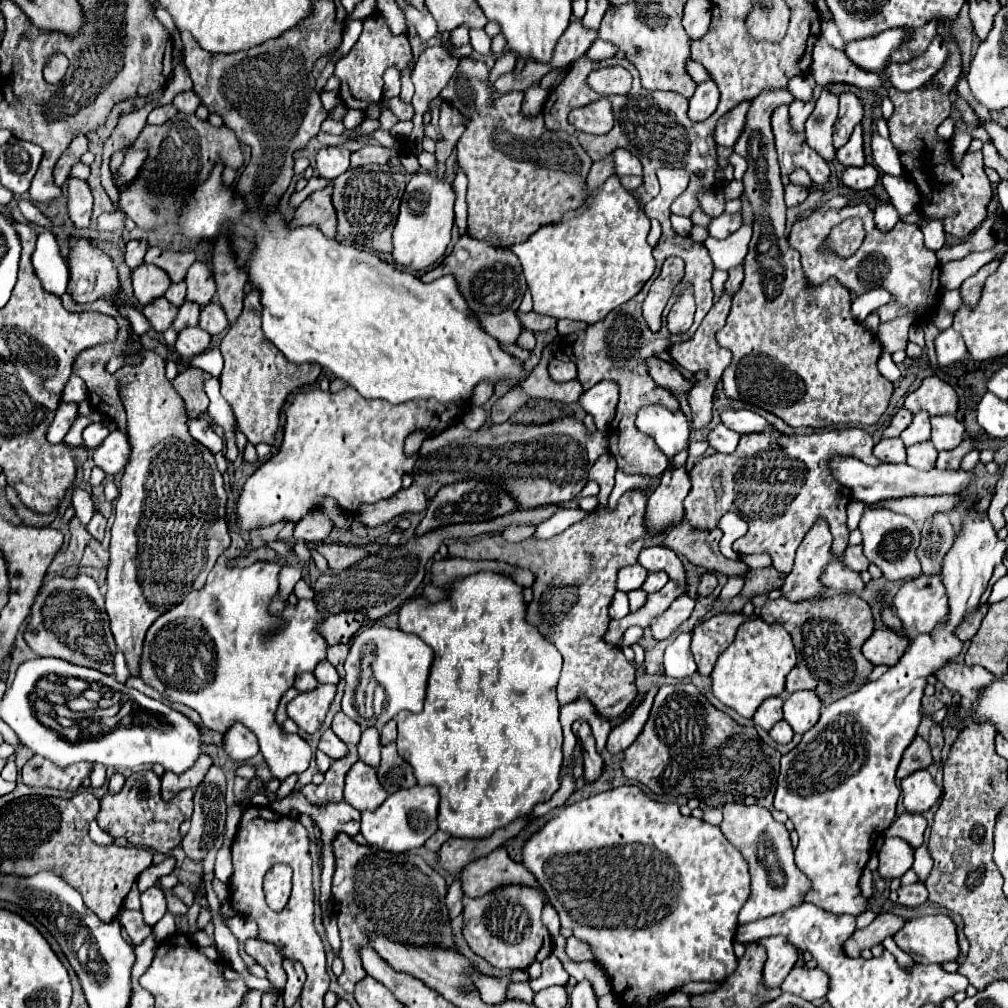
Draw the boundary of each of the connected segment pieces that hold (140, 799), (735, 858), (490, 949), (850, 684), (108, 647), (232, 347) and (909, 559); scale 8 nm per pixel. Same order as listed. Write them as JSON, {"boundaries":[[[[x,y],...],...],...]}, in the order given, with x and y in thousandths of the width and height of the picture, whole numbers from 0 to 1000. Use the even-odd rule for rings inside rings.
{"boundaries":[[[[133,765],[125,773],[119,787],[115,787],[115,789],[105,787],[99,793],[99,807],[97,807],[95,814],[111,830],[125,830],[131,838],[147,840],[147,842],[153,842],[157,846],[167,848],[181,834],[181,830],[177,826],[177,820],[183,813],[187,813],[190,809],[191,792],[192,785],[184,783],[165,797],[159,791],[159,773],[157,773],[157,769],[153,765],[143,765],[143,767]]],[[[617,779],[613,783],[577,793],[569,799],[558,801],[536,824],[526,828],[520,838],[518,838],[518,858],[532,870],[536,876],[540,888],[544,890],[546,898],[554,904],[558,920],[565,920],[569,924],[569,930],[575,934],[581,934],[595,959],[601,963],[607,975],[609,987],[617,989],[619,995],[623,997],[647,997],[653,991],[661,989],[667,985],[675,975],[685,975],[685,973],[714,973],[728,965],[730,961],[730,947],[726,941],[726,934],[730,928],[732,920],[732,904],[738,898],[738,894],[744,888],[744,868],[742,868],[742,858],[738,856],[736,848],[732,842],[728,842],[722,832],[714,826],[712,820],[698,816],[688,811],[679,811],[673,803],[671,797],[653,797],[643,793],[633,781],[629,779]]],[[[500,878],[492,880],[478,892],[468,892],[464,888],[458,890],[458,930],[464,939],[478,951],[482,951],[494,963],[510,963],[524,961],[530,953],[538,953],[548,945],[548,932],[538,916],[538,902],[542,898],[542,890],[522,878]]],[[[831,588],[827,592],[790,598],[780,592],[772,592],[758,598],[754,612],[762,618],[774,618],[786,630],[792,658],[780,672],[778,686],[782,689],[802,684],[808,686],[817,699],[823,699],[833,691],[851,686],[859,678],[861,668],[867,664],[865,658],[853,648],[853,634],[861,634],[867,626],[865,608],[861,598],[847,588]]],[[[75,570],[71,574],[54,572],[50,578],[42,578],[42,582],[36,590],[36,596],[30,604],[30,618],[28,618],[28,624],[24,626],[24,634],[26,634],[28,642],[38,652],[63,654],[67,658],[89,662],[89,664],[95,664],[95,666],[101,666],[101,668],[113,672],[113,648],[111,648],[111,644],[115,644],[115,638],[113,638],[111,626],[109,626],[109,616],[107,616],[107,610],[103,604],[103,592],[99,590],[95,576],[87,570]],[[48,594],[50,594],[50,606],[44,606]]],[[[250,287],[242,297],[242,307],[236,318],[228,324],[224,334],[218,340],[218,348],[222,352],[222,366],[218,372],[220,392],[228,400],[236,426],[244,432],[244,436],[254,439],[266,439],[270,441],[272,430],[276,426],[278,406],[284,398],[284,394],[306,380],[312,380],[317,372],[317,362],[313,360],[288,360],[282,356],[278,346],[266,336],[262,336],[260,324],[258,324],[258,293]]],[[[867,503],[859,505],[851,525],[855,527],[855,543],[857,551],[863,555],[863,559],[871,561],[881,576],[893,576],[893,574],[905,574],[913,570],[913,557],[909,553],[909,545],[913,541],[913,527],[909,519],[901,511],[887,509],[877,503]]]]}

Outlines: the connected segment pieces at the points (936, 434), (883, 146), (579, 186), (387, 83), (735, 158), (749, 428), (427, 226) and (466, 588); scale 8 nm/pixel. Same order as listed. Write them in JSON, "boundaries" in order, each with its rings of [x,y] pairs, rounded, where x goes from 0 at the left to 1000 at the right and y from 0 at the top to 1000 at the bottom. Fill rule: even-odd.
{"boundaries":[[[[933,412],[923,414],[925,420],[925,439],[931,447],[946,445],[956,436],[956,422],[946,412]]],[[[865,132],[863,138],[863,146],[865,146],[865,158],[867,164],[883,174],[897,174],[897,168],[893,166],[891,160],[891,148],[885,144],[883,138],[877,138],[873,132]]],[[[462,59],[460,68],[454,66],[452,74],[448,74],[446,82],[437,92],[437,98],[450,104],[464,118],[462,130],[454,138],[452,150],[454,162],[464,174],[464,233],[468,237],[488,241],[490,245],[508,245],[520,241],[536,225],[556,219],[562,209],[573,207],[581,199],[583,193],[579,193],[579,182],[587,158],[579,146],[569,134],[563,134],[562,130],[550,130],[548,146],[548,130],[540,126],[538,112],[522,116],[518,114],[518,92],[494,92],[490,86],[484,86],[484,68],[478,61],[470,66],[470,61]]],[[[386,67],[380,74],[381,79],[381,96],[389,98],[397,94],[397,70],[393,67]]],[[[726,152],[724,154],[724,164],[728,166],[728,178],[734,180],[738,176],[738,172],[740,172],[740,158],[736,154],[732,154],[732,152]]],[[[722,406],[714,410],[714,420],[730,430],[748,430],[766,424],[758,414],[740,406]]],[[[415,170],[405,180],[401,197],[397,203],[397,213],[391,225],[391,249],[389,255],[395,265],[419,269],[431,263],[446,241],[446,229],[450,223],[450,199],[452,189],[448,180],[435,178],[425,170]]],[[[476,566],[468,568],[456,576],[446,578],[444,592],[435,598],[427,598],[421,590],[415,590],[407,596],[403,596],[395,606],[395,624],[401,628],[415,630],[423,640],[431,646],[431,656],[427,660],[427,672],[425,672],[425,684],[423,684],[423,695],[419,707],[407,707],[397,705],[395,709],[395,747],[401,755],[405,755],[411,763],[411,769],[415,773],[415,779],[431,779],[437,785],[437,809],[435,809],[435,820],[448,830],[458,832],[480,832],[486,830],[492,822],[502,820],[516,809],[524,809],[532,797],[540,797],[548,791],[548,787],[556,781],[556,761],[558,761],[558,721],[554,715],[554,693],[552,693],[552,678],[558,664],[558,652],[552,646],[550,638],[544,638],[540,630],[532,622],[528,622],[522,616],[522,598],[518,592],[518,582],[510,578],[510,574]]]]}

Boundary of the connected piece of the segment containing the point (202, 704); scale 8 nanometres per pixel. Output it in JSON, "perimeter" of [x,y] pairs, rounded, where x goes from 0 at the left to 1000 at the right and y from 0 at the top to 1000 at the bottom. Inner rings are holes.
{"perimeter":[[[264,557],[242,564],[214,561],[200,584],[190,586],[183,598],[159,610],[147,624],[139,654],[139,674],[153,682],[163,693],[192,703],[210,725],[222,727],[230,717],[242,717],[242,721],[256,731],[268,767],[276,775],[282,775],[286,769],[298,769],[306,763],[310,743],[298,729],[282,727],[272,715],[272,707],[278,691],[292,680],[294,670],[312,666],[312,662],[323,654],[323,636],[313,628],[313,620],[323,614],[323,608],[317,608],[312,596],[298,594],[294,600],[286,600],[282,608],[268,610],[266,598],[276,588],[276,568],[278,559]],[[183,614],[198,616],[202,626],[210,630],[210,678],[183,678],[183,668],[177,664],[175,630],[175,626],[183,622]],[[278,616],[284,616],[284,622],[278,622]],[[268,624],[274,624],[274,628],[266,630]]]}

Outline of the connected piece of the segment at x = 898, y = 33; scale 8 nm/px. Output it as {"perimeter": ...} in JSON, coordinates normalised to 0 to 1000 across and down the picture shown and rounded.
{"perimeter":[[[881,29],[869,37],[859,37],[837,45],[839,57],[855,70],[873,72],[883,59],[883,53],[899,41],[901,29]]]}

